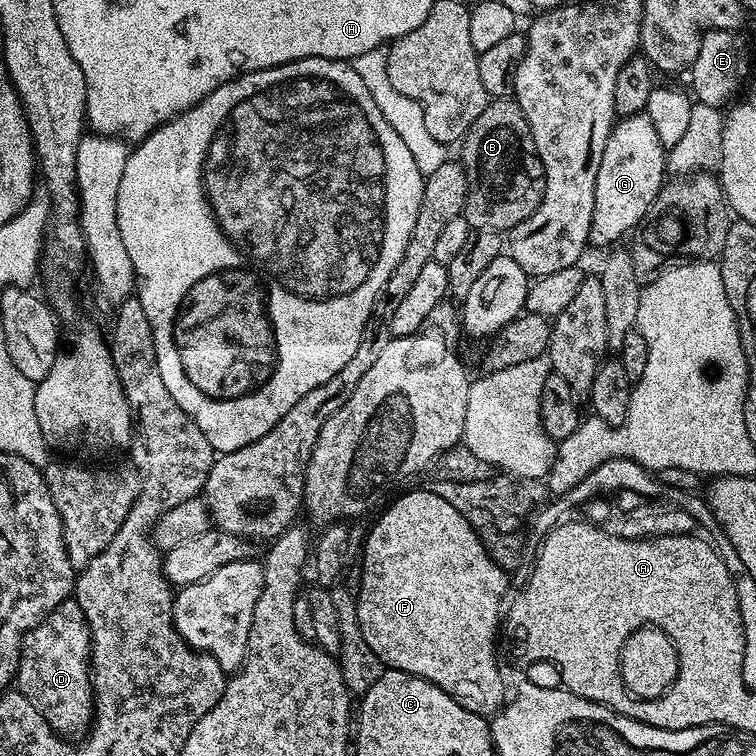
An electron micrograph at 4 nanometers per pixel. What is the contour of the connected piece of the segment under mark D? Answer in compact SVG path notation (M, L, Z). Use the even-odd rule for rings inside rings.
M72 598L62 601L42 623L31 628L20 647L15 687L30 698L44 715L44 721L65 738L87 733L94 719L91 658L92 631L88 629L84 612Z

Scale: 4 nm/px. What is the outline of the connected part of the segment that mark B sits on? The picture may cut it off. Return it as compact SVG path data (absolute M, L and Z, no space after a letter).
M489 99L486 110L478 114L474 126L470 126L463 140L459 141L459 148L458 160L463 164L468 179L468 201L464 204L462 214L468 220L469 229L511 230L514 226L518 226L518 222L526 222L526 218L534 214L534 210L544 197L544 164L538 158L530 126L515 99Z

